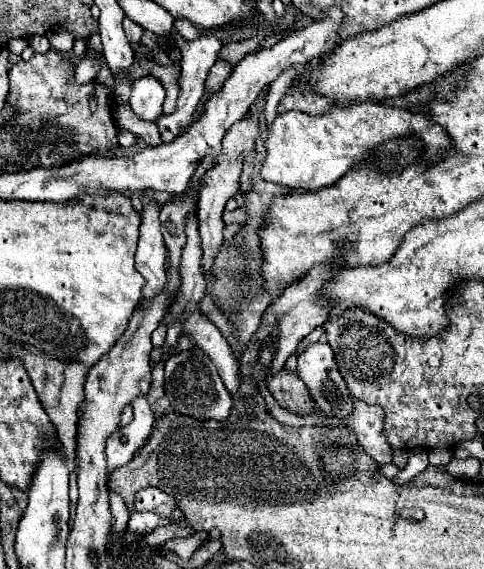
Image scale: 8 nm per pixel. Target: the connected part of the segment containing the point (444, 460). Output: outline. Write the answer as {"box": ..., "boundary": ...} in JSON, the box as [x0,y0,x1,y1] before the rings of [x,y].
{"box":[429,449,453,467],"boundary":[[[431,449],[431,451],[429,451],[429,465],[443,467],[443,465],[447,465],[451,459],[453,459],[453,453],[451,453],[451,451],[439,451],[439,449]]]}

